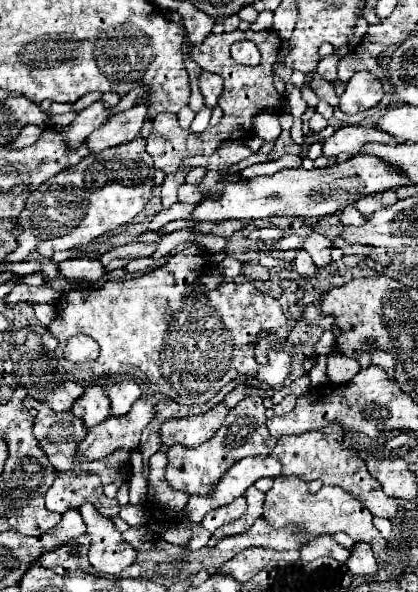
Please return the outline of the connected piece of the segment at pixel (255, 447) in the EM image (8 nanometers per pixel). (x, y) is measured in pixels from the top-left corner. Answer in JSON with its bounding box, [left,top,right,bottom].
[167,397,275,495]

